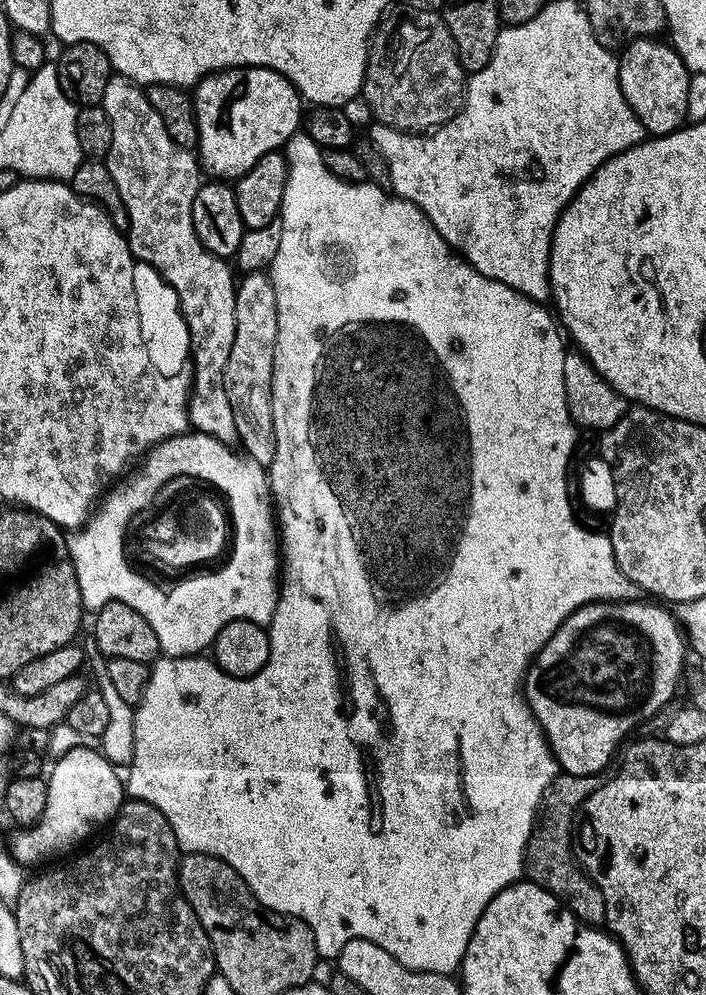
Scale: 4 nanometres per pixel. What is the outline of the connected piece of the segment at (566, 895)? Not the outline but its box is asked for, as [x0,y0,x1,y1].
[526,772,606,926]

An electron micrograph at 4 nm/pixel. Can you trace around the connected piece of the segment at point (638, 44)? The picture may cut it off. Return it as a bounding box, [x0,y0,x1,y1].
[619,38,689,136]

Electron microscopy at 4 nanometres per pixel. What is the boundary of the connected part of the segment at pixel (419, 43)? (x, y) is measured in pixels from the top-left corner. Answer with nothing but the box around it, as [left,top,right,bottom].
[362,12,466,134]

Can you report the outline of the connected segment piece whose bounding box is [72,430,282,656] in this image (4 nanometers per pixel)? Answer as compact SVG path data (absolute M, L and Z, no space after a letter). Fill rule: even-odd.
M192 430L182 436L171 436L145 453L140 464L142 470L138 471L128 484L122 488L113 487L99 501L94 515L75 533L72 554L80 587L80 602L87 611L89 608L89 613L99 612L102 606L106 606L112 600L126 602L126 606L138 610L138 614L142 614L146 622L154 626L154 634L158 634L158 646L166 656L195 656L211 649L222 626L235 620L249 620L265 626L271 624L280 597L282 556L278 551L278 520L274 515L268 472L261 465L245 458L239 451L236 453L234 449L236 448L223 444L218 438L208 436L205 432ZM176 473L205 480L228 492L228 500L232 500L232 512L236 515L236 553L230 554L230 558L216 571L204 572L192 580L192 584L180 584L180 588L168 592L168 596L160 596L156 588L149 587L139 576L132 576L132 572L124 568L124 560L120 560L120 532L126 531L127 521L133 513L147 511L153 505L160 488L168 482L169 476Z

